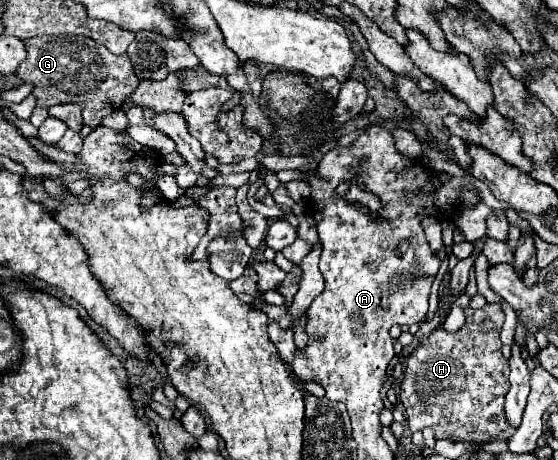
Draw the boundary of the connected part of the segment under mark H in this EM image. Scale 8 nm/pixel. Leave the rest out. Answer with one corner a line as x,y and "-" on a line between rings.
485,305
483,309
465,309
465,325
449,333
443,327
437,327
427,343
419,343
407,357
405,373
399,383
399,401
405,409
407,427
411,433
417,433
425,427
431,427
435,439
453,439
453,441
503,441
513,435
513,427
505,423
505,395
509,391
509,361
501,355
501,327
505,313
501,305

